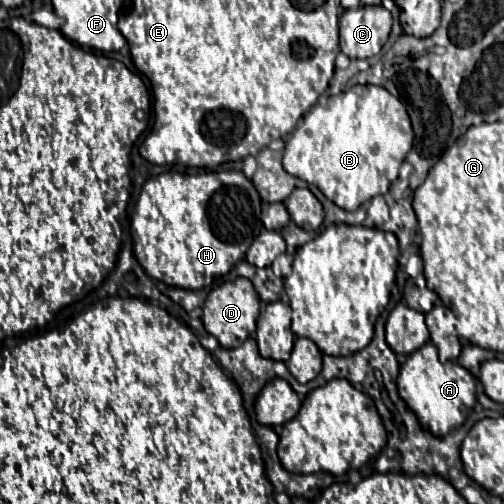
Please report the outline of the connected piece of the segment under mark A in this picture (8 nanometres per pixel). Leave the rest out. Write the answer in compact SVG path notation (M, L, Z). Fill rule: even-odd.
M431 342L409 354L407 362L401 366L397 386L401 398L417 414L419 422L427 426L435 436L449 434L453 428L461 426L477 402L475 378L457 362L441 364L437 358L437 348Z

